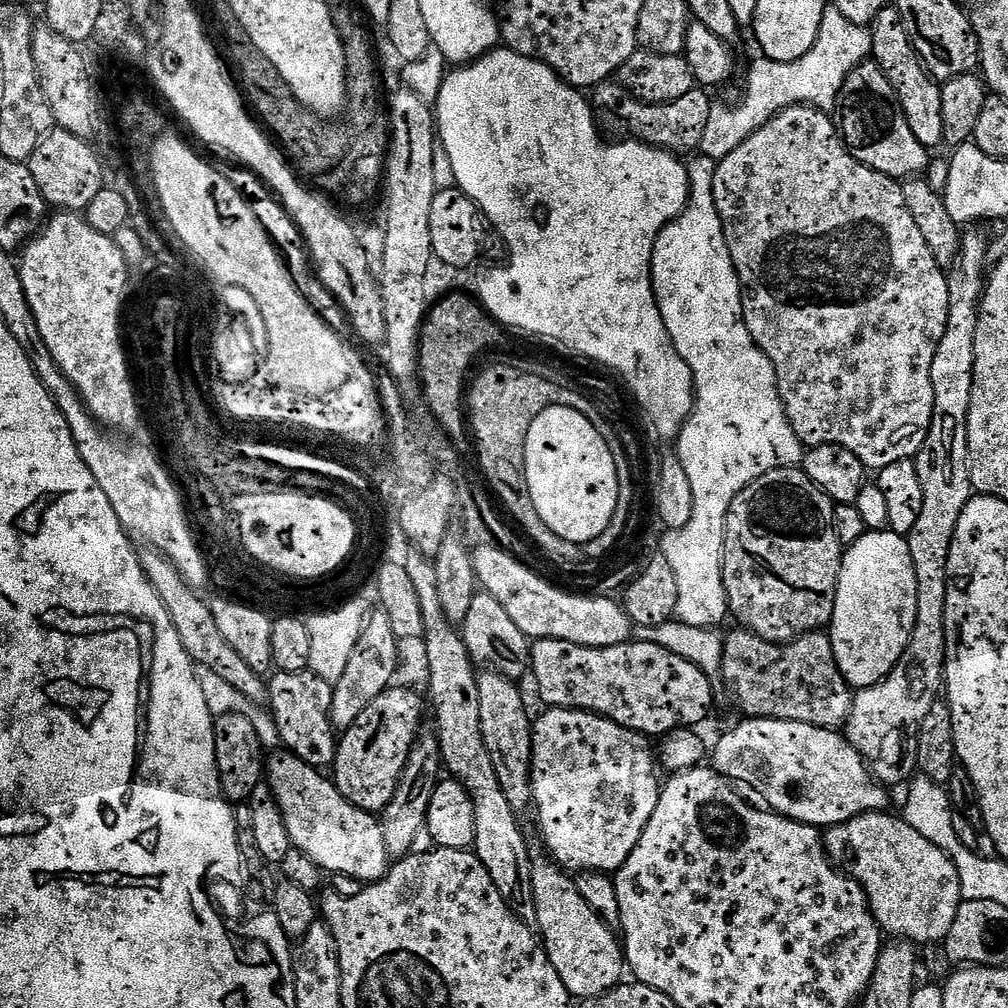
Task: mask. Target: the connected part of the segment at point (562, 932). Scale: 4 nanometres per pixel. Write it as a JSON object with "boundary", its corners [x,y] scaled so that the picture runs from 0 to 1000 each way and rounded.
{"boundary":[[[539,852],[529,856],[528,882],[532,900],[531,920],[544,953],[568,990],[606,984],[621,968],[621,949],[612,926],[610,929],[607,926],[610,924],[597,911],[593,911],[585,899],[581,899],[581,891],[573,887],[570,872],[547,852]]]}

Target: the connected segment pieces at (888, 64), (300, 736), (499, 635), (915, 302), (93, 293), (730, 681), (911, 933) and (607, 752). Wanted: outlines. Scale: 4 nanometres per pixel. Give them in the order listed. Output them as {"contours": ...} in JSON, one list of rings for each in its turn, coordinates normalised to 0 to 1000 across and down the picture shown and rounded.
{"contours":[[[[887,6],[876,8],[865,19],[863,31],[864,59],[877,70],[879,77],[883,77],[883,85],[887,85],[889,99],[899,113],[899,121],[903,121],[903,129],[907,129],[907,137],[911,137],[911,141],[915,141],[915,145],[922,149],[934,146],[937,143],[934,84],[918,67],[916,60],[907,50],[899,34],[899,26],[895,22],[893,11]]],[[[310,666],[305,667],[274,667],[265,676],[266,698],[268,709],[276,720],[278,737],[286,746],[310,762],[325,764],[333,757],[334,723],[329,721],[329,685],[330,680],[315,673]]],[[[479,585],[473,586],[470,597],[466,597],[466,609],[462,609],[462,613],[460,614],[458,630],[464,642],[464,647],[473,660],[479,661],[481,664],[493,667],[494,669],[498,669],[499,671],[503,671],[505,675],[510,676],[515,676],[517,674],[516,671],[523,672],[525,670],[525,632],[521,631],[518,625],[514,625],[514,621],[510,621],[510,613],[506,613],[506,609],[502,609],[502,605],[498,605],[498,597],[494,597],[494,593],[490,593],[484,587]]],[[[787,105],[766,116],[764,121],[744,133],[736,145],[712,160],[708,173],[708,200],[716,216],[724,256],[734,277],[738,318],[750,342],[768,363],[782,418],[784,423],[788,423],[788,431],[792,431],[795,440],[830,440],[847,449],[861,466],[872,466],[887,458],[909,453],[925,422],[927,379],[923,375],[923,367],[927,363],[927,351],[935,339],[935,331],[938,331],[942,292],[938,267],[933,265],[927,252],[923,252],[923,244],[919,244],[915,228],[911,228],[907,216],[903,216],[903,208],[899,208],[896,186],[884,175],[868,171],[847,158],[837,146],[830,124],[822,112],[805,105]]],[[[56,212],[56,215],[49,217],[28,239],[23,247],[22,253],[19,255],[18,267],[20,270],[20,279],[26,288],[26,296],[30,300],[30,308],[34,312],[34,315],[38,319],[38,327],[42,331],[42,335],[46,339],[46,343],[50,347],[50,351],[54,355],[54,359],[59,363],[60,368],[75,384],[75,388],[79,391],[84,405],[99,421],[107,417],[107,420],[128,422],[134,416],[134,405],[131,400],[131,389],[128,389],[127,373],[124,373],[123,357],[120,356],[119,342],[116,341],[115,313],[119,304],[119,294],[123,287],[123,262],[121,259],[121,248],[117,248],[114,237],[105,232],[97,232],[97,228],[93,228],[88,224],[86,217],[79,212]]],[[[733,625],[717,632],[718,649],[714,652],[714,671],[722,687],[734,697],[737,709],[756,714],[800,716],[804,720],[833,724],[841,717],[845,703],[846,684],[837,676],[827,653],[824,630],[816,626],[801,627],[785,637],[757,635],[750,627]]],[[[880,805],[860,806],[838,817],[824,818],[816,826],[817,839],[821,842],[821,851],[832,859],[846,873],[852,875],[855,883],[861,888],[861,899],[869,911],[870,917],[878,926],[889,931],[905,934],[910,938],[936,934],[940,928],[942,919],[946,919],[946,907],[950,907],[953,895],[952,872],[944,852],[927,835],[919,835],[907,819],[900,817],[892,809],[880,810]]],[[[594,710],[591,714],[571,714],[575,718],[575,726],[579,726],[579,750],[575,750],[575,758],[553,758],[551,761],[551,772],[548,773],[548,790],[544,790],[544,798],[540,798],[540,822],[535,824],[535,828],[544,840],[543,848],[557,862],[563,863],[567,867],[576,865],[598,865],[600,867],[609,867],[621,855],[625,843],[633,839],[633,831],[637,831],[637,823],[641,823],[641,815],[645,815],[645,808],[649,808],[649,800],[653,800],[653,792],[657,781],[656,771],[651,771],[653,767],[653,754],[649,749],[649,742],[645,739],[644,731],[635,726],[630,726],[624,722],[618,722],[609,717],[608,714],[602,714],[599,710]]]]}

